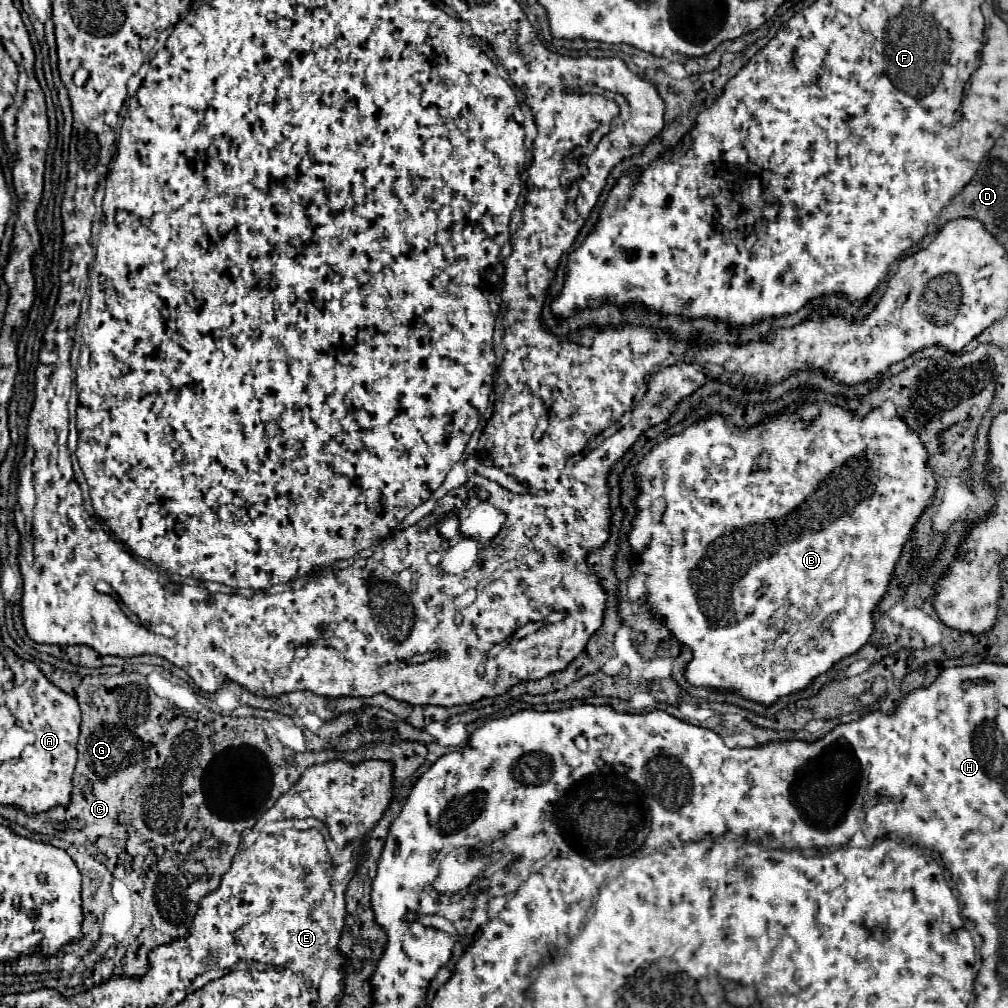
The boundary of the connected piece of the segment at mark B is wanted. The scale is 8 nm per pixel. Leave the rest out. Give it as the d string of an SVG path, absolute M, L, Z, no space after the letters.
M828 402L820 406L806 404L798 408L798 412L770 418L750 430L728 426L722 416L710 416L648 452L636 472L640 476L640 496L636 502L640 514L628 538L632 548L638 552L634 570L648 574L646 602L650 610L656 616L666 618L666 626L676 640L694 652L694 658L686 668L686 680L710 690L722 688L740 692L744 698L766 706L774 704L784 694L804 690L818 674L828 672L838 660L854 654L868 642L874 628L872 612L888 590L904 540L908 540L908 532L930 504L936 488L936 476L928 468L928 450L922 446L918 434L906 426L906 422L898 416L886 420L880 408L860 420L852 412Z

